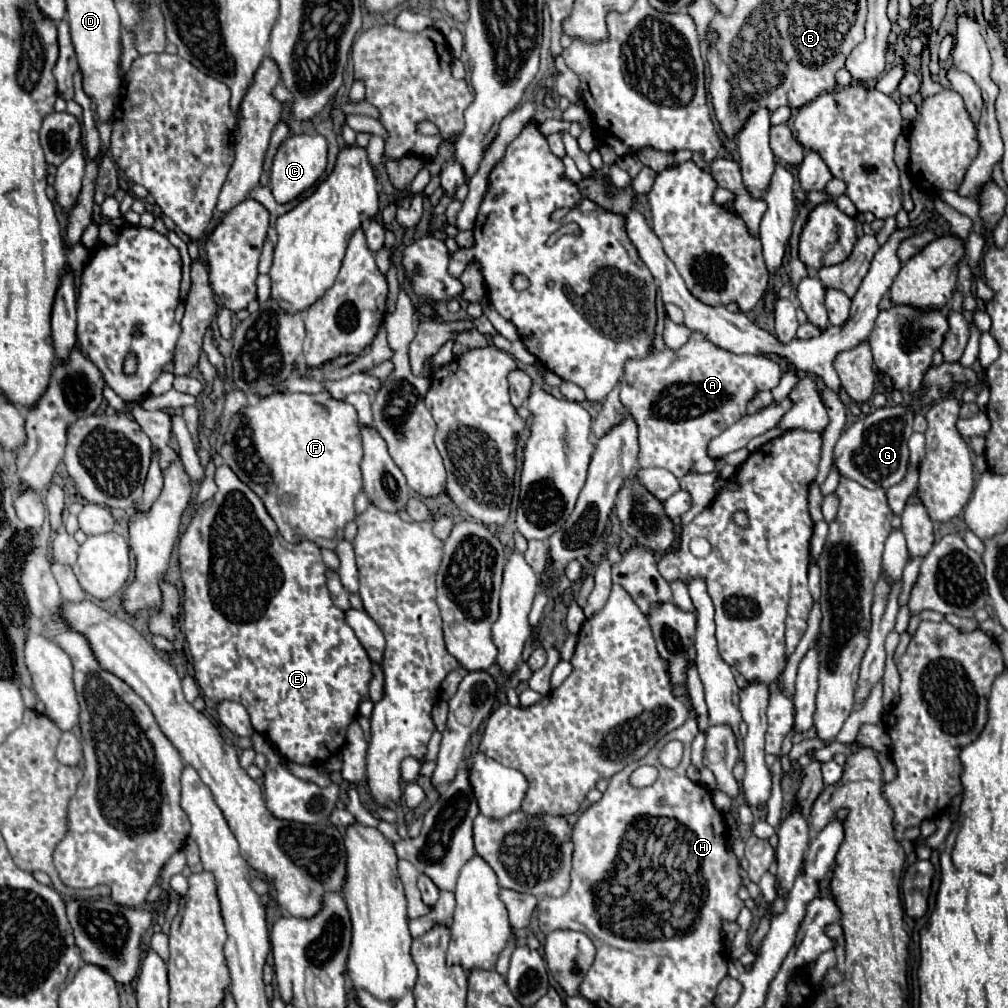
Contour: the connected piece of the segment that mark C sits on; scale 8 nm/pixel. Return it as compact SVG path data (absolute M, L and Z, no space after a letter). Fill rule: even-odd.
M300 134L300 136L290 136L276 152L272 172L270 172L270 190L276 198L278 204L292 202L298 198L302 192L312 188L318 178L324 174L328 164L328 146L326 138L320 134Z

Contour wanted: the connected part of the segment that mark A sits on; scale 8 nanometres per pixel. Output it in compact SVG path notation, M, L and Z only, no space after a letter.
M694 332L678 350L664 348L646 358L628 360L620 382L620 402L638 426L640 466L666 468L676 478L690 470L712 472L714 462L706 454L708 442L738 422L758 392L776 388L780 376L776 360L764 354L732 354L716 348L700 332Z

